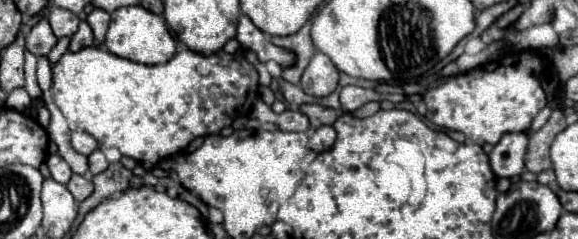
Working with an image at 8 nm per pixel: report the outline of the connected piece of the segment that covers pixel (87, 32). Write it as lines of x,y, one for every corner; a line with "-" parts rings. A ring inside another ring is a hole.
82,21
82,23
80,23
80,27
78,27
78,31
72,35
70,51
72,51
72,53
76,53
76,51
80,51
80,49
84,49
84,47
92,47
92,45
94,45
92,29
88,27
88,23
86,23
86,21

